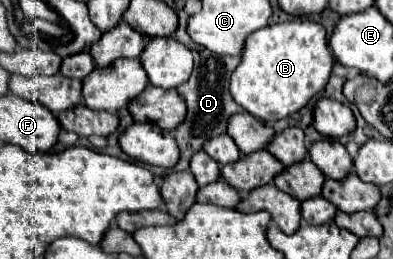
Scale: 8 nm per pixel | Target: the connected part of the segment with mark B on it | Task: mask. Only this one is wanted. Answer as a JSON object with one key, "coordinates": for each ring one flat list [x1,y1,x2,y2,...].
{"coordinates":[[289,20,253,32,243,48,241,64,231,76,235,102,253,116,277,122,299,112,325,88,333,70,327,30,311,20]]}

